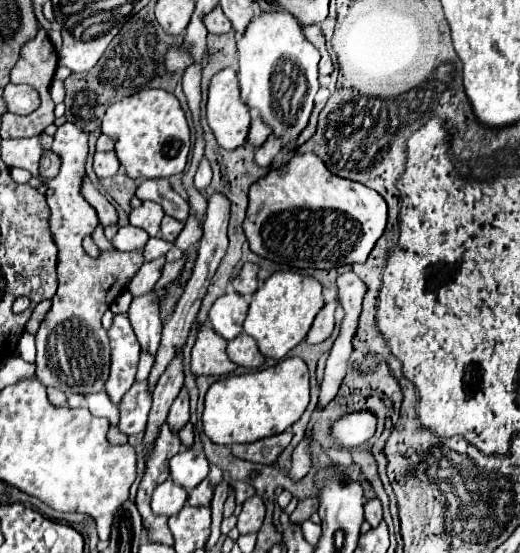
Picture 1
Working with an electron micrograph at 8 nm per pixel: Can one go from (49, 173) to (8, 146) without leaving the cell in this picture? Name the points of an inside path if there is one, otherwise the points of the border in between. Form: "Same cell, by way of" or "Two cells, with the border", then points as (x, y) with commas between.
Two cells, with the border (39, 136), (42, 147), (42, 157), (39, 161), (38, 168), (39, 178)

